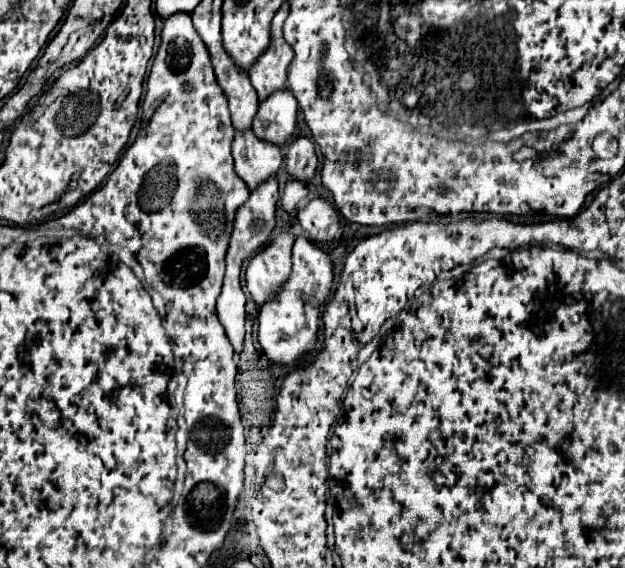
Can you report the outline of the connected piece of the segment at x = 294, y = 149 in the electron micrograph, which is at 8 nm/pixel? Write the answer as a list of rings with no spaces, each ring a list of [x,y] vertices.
[[[304,136],[296,138],[288,146],[288,154],[286,154],[288,174],[296,180],[310,182],[316,174],[316,166],[318,166],[318,158],[316,158],[316,152],[314,152],[314,144]]]

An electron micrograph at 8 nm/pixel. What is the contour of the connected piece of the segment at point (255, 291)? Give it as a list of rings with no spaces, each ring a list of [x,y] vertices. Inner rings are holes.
[[[292,234],[276,236],[262,252],[250,258],[246,268],[246,284],[258,308],[282,288],[292,270]]]

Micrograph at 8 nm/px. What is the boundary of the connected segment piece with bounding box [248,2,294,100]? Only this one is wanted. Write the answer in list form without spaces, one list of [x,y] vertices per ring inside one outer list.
[[[284,2],[276,12],[270,28],[270,48],[262,52],[262,58],[258,58],[248,72],[260,100],[266,100],[272,92],[286,88],[286,70],[294,58],[294,50],[290,50],[290,44],[282,36],[282,24],[288,16],[288,8],[288,2]]]

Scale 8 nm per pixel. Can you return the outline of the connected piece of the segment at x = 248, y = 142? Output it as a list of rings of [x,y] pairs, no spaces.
[[[246,130],[246,134],[236,132],[232,156],[238,176],[250,190],[274,176],[282,164],[282,150],[278,146],[270,146],[270,142],[262,142],[262,138],[258,138],[252,130]]]

